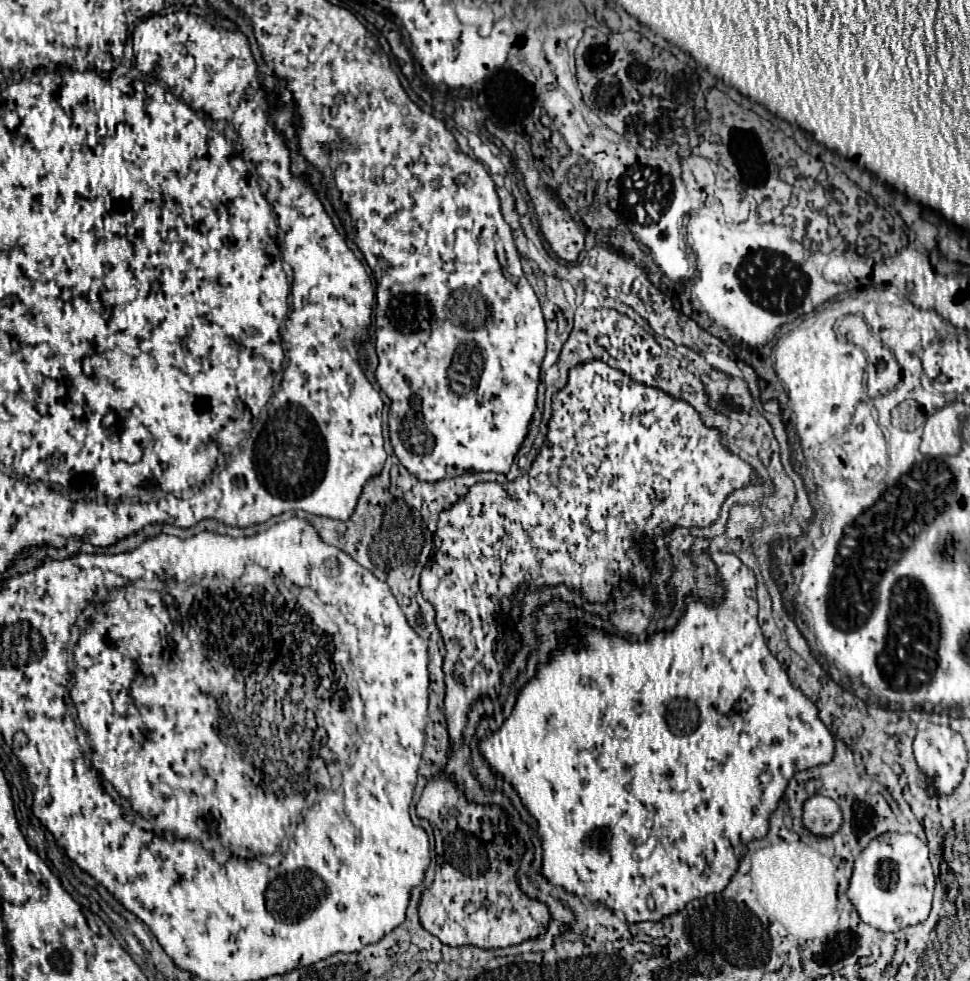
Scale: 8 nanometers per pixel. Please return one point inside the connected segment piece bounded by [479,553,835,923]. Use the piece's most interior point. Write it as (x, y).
(638, 739)

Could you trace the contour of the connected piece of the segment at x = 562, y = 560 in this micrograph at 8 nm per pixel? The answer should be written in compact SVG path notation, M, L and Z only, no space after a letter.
M593 359L593 361L573 367L569 371L567 385L559 393L553 395L553 417L549 421L549 433L547 433L545 445L541 447L531 469L525 475L521 475L519 479L503 483L503 485L483 483L483 481L473 485L467 491L467 495L463 495L457 503L453 503L449 509L445 509L441 513L437 531L433 533L433 553L431 553L431 559L427 561L425 569L421 571L421 591L423 591L423 597L437 611L437 627L443 635L443 641L465 641L465 645L461 645L461 653L457 653L457 661L461 661L461 665L457 665L457 685L471 685L471 675L475 673L473 661L495 661L495 653L501 649L501 637L511 635L511 625L509 625L509 621L505 621L505 613L513 605L517 605L517 613L521 611L521 607L519 607L521 603L515 595L523 585L529 585L531 589L541 589L545 585L555 587L555 585L565 583L573 591L581 589L583 599L589 603L607 603L611 599L611 591L613 591L613 583L609 577L611 569L615 571L617 581L628 578L633 579L637 585L651 585L651 571L648 566L653 562L653 556L651 556L655 549L653 539L657 535L665 535L675 527L687 527L687 529L709 527L711 523L715 523L719 519L723 501L735 489L743 489L755 481L757 481L755 469L747 461L743 461L739 455L731 453L721 443L721 431L715 427L707 427L701 421L701 415L687 401L669 397L669 393L661 393L661 389L653 389L645 383L639 383L639 381L631 379L627 373L623 373L621 369L607 365L605 361Z

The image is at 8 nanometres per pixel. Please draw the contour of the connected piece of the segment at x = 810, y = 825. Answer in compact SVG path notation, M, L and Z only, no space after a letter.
M813 795L805 803L803 823L815 835L833 835L841 827L841 809L839 805L823 795Z

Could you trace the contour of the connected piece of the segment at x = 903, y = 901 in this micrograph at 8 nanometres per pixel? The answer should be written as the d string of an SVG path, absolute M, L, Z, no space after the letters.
M883 833L859 853L845 893L865 923L881 931L899 931L927 919L935 884L927 845L917 835Z

